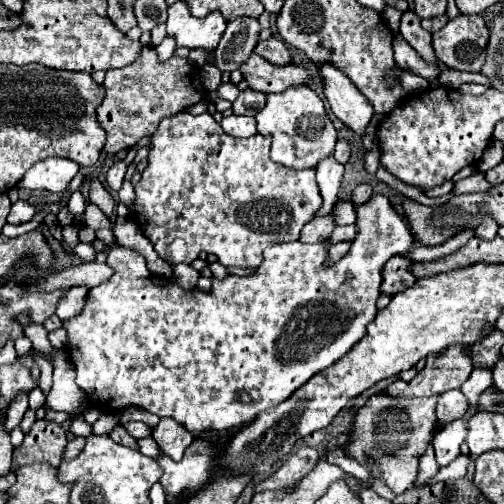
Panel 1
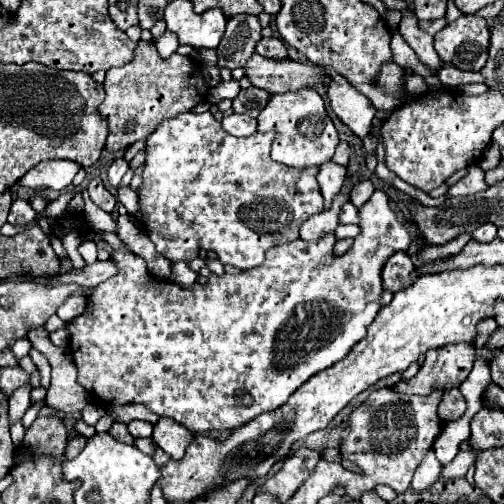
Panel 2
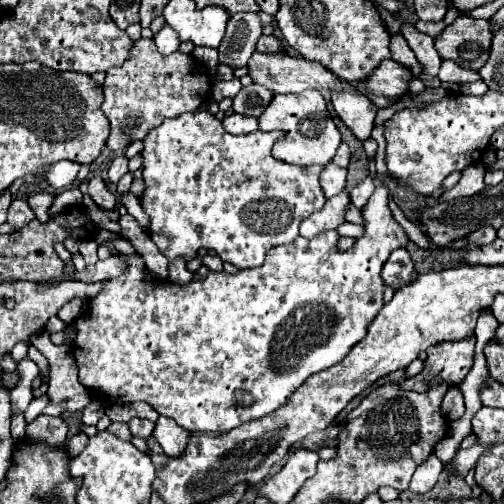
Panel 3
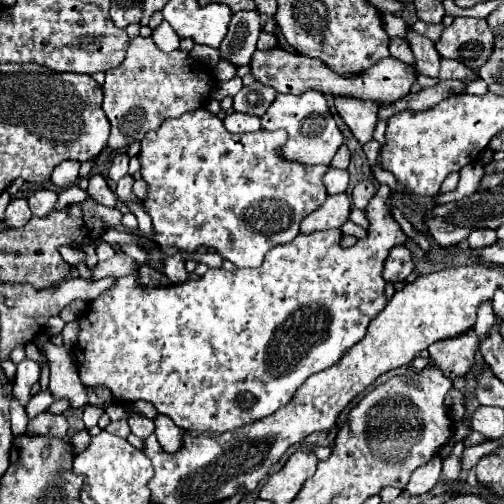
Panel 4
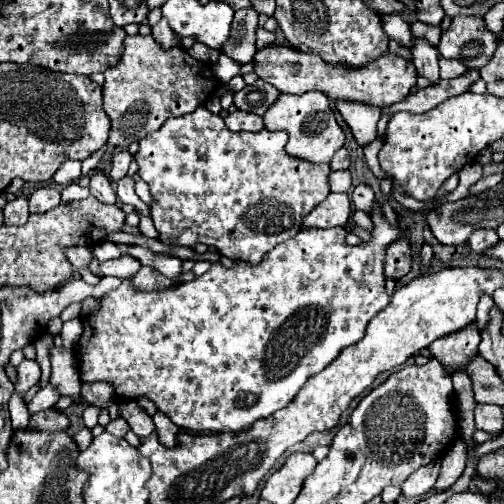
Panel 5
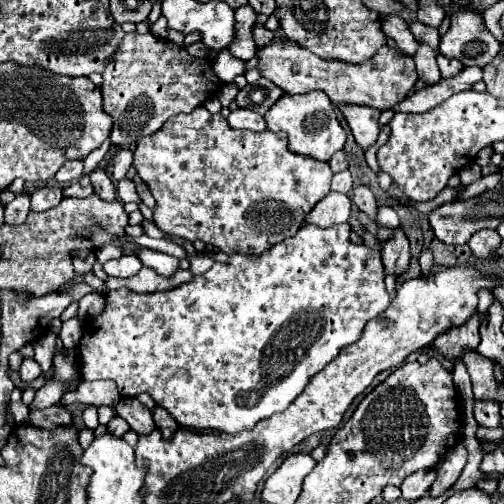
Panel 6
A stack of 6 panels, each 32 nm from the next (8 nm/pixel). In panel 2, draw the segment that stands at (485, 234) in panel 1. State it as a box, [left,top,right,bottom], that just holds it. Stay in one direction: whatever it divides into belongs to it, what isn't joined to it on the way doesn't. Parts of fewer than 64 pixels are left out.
[472,224,496,242]

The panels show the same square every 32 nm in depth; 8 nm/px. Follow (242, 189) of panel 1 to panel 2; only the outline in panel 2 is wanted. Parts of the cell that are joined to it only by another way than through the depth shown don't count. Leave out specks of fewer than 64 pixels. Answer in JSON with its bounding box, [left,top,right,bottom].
[138,112,324,270]

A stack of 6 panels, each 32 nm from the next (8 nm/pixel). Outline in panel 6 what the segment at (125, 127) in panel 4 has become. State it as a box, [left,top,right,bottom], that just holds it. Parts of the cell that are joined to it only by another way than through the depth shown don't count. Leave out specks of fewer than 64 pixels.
[102,32,222,146]

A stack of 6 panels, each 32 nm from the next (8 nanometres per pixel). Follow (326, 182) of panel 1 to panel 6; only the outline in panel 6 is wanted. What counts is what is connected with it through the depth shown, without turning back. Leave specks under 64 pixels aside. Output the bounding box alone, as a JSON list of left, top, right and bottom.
[332,170,352,194]

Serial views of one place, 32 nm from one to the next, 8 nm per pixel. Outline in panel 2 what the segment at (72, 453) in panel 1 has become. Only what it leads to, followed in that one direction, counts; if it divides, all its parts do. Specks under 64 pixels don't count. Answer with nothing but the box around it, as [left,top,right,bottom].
[64,434,86,460]

